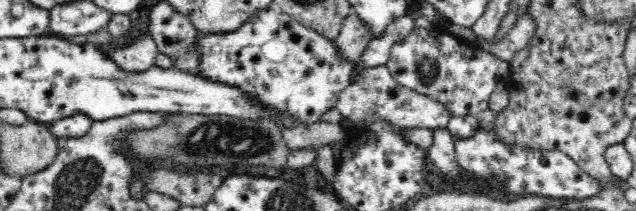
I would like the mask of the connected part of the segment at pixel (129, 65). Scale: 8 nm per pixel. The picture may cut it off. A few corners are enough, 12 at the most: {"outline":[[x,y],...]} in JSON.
{"outline":[[150,36],[108,52],[128,73],[156,67],[157,44]]}

